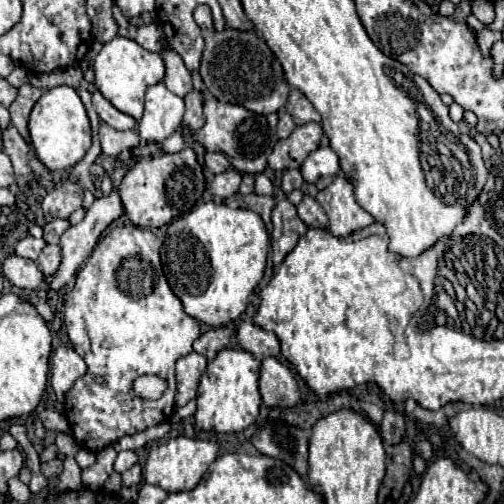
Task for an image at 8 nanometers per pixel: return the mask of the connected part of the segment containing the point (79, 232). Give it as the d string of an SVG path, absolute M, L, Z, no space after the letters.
M117 165L115 167L115 171L113 171L113 193L109 195L109 197L101 197L101 199L95 199L95 203L93 203L93 207L85 213L85 219L81 221L81 223L77 223L77 225L73 225L73 227L69 227L65 233L63 233L63 237L61 237L61 265L59 265L59 269L57 269L57 273L53 275L53 279L51 279L51 283L49 283L49 289L53 289L53 291L61 291L73 277L75 277L75 273L77 273L77 269L87 261L87 257L91 255L91 251L93 251L93 247L95 247L95 243L99 241L99 235L117 219L117 217L121 217L123 215L123 205L121 205L121 199L119 199L119 193L117 193L117 185L121 183L121 179L123 179L123 175L125 175L125 171L129 169L131 165Z

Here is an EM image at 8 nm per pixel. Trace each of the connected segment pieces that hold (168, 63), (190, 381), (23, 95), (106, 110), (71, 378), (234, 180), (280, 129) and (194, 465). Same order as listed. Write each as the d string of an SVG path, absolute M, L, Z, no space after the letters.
M171 49L163 51L161 57L163 57L165 69L167 69L163 83L165 83L167 89L173 91L175 95L185 97L185 95L193 89L193 83L191 83L191 73L189 73L187 67L183 65L183 59L181 59L175 51L171 51Z
M189 353L177 361L177 407L187 405L197 395L197 385L207 367L207 359L199 353Z
M25 83L19 87L19 93L17 93L17 99L11 103L9 107L9 113L11 113L11 121L13 125L17 127L17 131L21 133L21 137L25 141L29 141L29 131L27 131L27 119L29 119L29 113L33 109L33 105L37 103L37 99L43 95L43 89L37 89L33 87L31 83Z
M99 91L93 93L93 107L95 107L95 111L99 113L99 117L101 117L109 127L113 127L113 129L117 129L117 131L131 131L131 129L135 129L135 125L137 125L137 121L135 121L133 117L117 111Z
M59 345L51 357L51 387L57 395L57 401L63 403L67 391L73 383L87 373L85 361L65 345Z
M227 169L227 171L213 177L211 193L215 197L227 199L227 197L231 197L231 195L235 195L239 191L239 185L241 185L241 173L235 171L235 169Z
M281 109L279 113L279 125L277 125L277 137L287 137L293 129L295 129L295 123L293 123L293 119L291 119L291 115L285 111L285 109Z
M183 435L169 437L167 441L163 441L163 443L159 443L157 447L151 449L151 453L147 457L147 463L145 463L145 473L143 473L145 475L145 483L159 485L167 493L191 491L201 481L201 477L205 475L209 465L215 461L217 451L219 451L219 447L213 441L187 439Z

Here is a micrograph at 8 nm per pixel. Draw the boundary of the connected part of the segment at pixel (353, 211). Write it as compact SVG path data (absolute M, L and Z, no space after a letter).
M339 173L327 189L317 193L317 201L325 209L329 231L335 237L347 237L353 231L375 223L375 219L355 201L353 185L343 177L343 173Z

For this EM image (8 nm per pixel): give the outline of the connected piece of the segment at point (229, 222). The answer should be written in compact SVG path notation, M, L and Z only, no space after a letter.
M202 202L173 221L161 247L161 263L185 313L211 327L239 319L247 307L247 297L263 277L269 251L267 239L267 229L257 213L231 209L225 203Z

